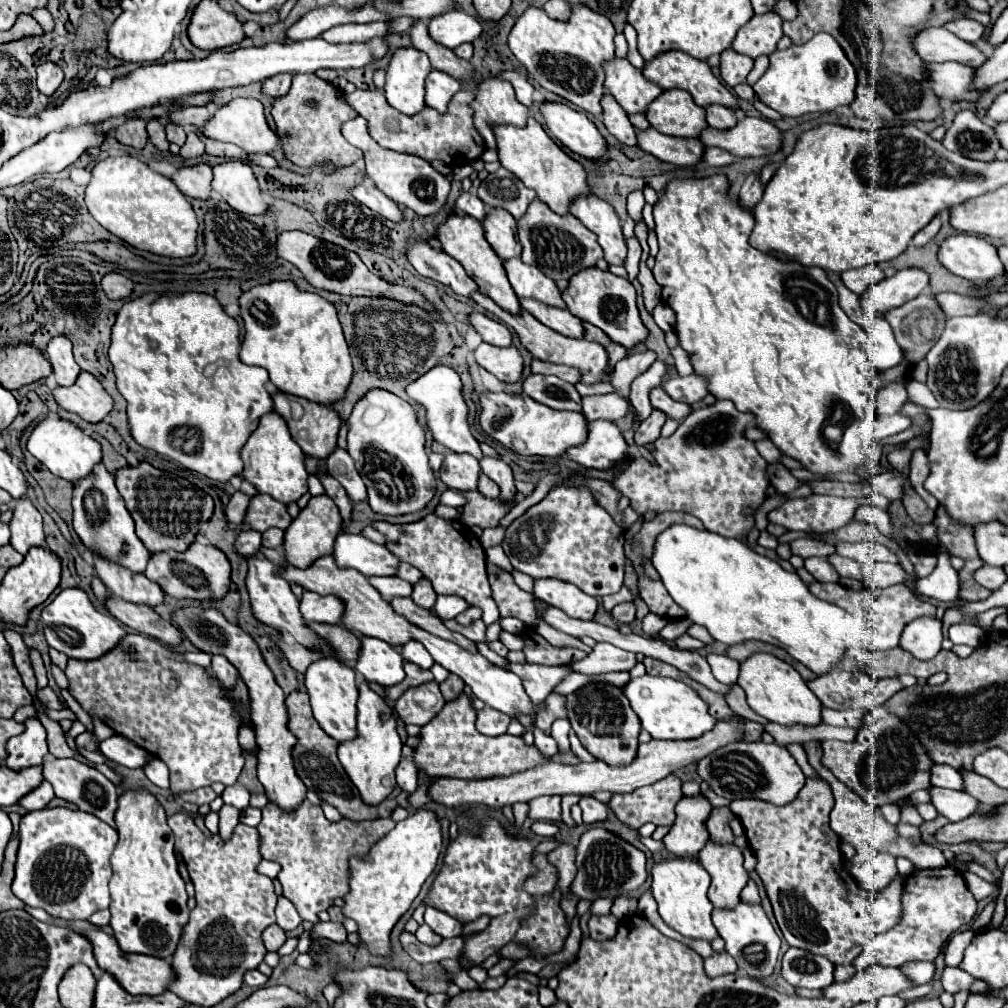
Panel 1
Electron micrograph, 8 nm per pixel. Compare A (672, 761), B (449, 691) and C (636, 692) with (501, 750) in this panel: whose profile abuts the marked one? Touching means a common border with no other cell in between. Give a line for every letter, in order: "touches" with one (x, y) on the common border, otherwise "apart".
A: touches (491, 776)
B: touches (455, 698)
C: apart

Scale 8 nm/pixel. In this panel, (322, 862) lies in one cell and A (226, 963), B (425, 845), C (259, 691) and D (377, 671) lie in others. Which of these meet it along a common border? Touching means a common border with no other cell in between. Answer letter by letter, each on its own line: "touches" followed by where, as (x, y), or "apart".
A: touches (259, 843)
B: touches (361, 858)
C: touches (286, 810)
D: apart

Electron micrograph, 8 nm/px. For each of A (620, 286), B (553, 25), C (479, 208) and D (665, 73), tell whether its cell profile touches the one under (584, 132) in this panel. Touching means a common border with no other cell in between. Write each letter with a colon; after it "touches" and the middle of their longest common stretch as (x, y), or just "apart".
A: apart
B: touches (569, 103)
C: apart
D: apart

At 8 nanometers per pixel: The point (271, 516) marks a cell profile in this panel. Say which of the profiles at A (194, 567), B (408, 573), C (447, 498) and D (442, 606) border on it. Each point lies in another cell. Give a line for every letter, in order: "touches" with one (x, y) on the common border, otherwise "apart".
A: apart
B: apart
C: apart
D: apart

